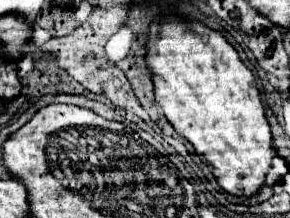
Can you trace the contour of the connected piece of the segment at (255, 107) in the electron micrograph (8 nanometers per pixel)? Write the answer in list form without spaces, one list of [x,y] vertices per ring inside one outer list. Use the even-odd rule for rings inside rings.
[[[162,16],[150,24],[144,60],[152,72],[156,104],[162,106],[164,116],[174,126],[174,130],[194,146],[194,152],[200,154],[206,164],[212,166],[212,174],[216,176],[220,188],[234,196],[256,194],[264,184],[266,172],[270,168],[272,134],[266,122],[260,92],[256,88],[256,78],[244,66],[238,52],[224,38],[224,34],[210,30],[198,20],[194,20],[194,26],[190,26],[186,20]]]

